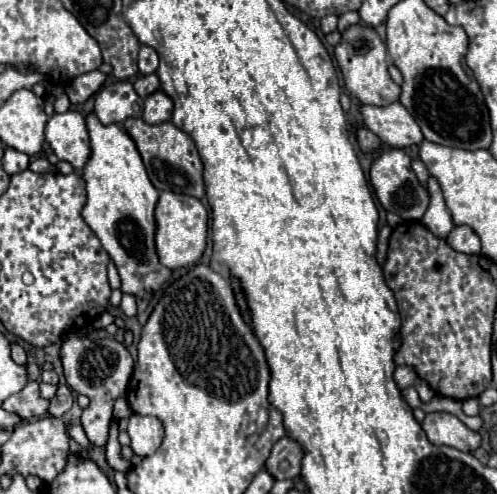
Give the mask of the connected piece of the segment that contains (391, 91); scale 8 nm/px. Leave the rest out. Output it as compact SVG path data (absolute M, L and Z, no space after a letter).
M359 24L349 26L343 32L343 40L335 46L335 58L343 72L347 90L363 104L393 104L393 100L399 102L401 88L393 84L387 72L387 48L373 28Z

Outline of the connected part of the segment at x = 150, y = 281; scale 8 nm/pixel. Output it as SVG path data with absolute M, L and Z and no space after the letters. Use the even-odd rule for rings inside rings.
M91 114L87 118L87 128L91 138L91 158L83 168L87 188L83 218L117 266L121 276L121 292L135 298L147 298L171 278L171 270L159 262L155 248L155 206L159 200L159 190L153 188L137 146L127 136L123 126L103 126L95 114Z

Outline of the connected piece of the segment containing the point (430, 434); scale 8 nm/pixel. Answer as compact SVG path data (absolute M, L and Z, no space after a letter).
M431 412L425 416L421 426L429 442L435 446L451 446L463 452L473 452L481 442L477 432L469 430L457 416L449 412Z

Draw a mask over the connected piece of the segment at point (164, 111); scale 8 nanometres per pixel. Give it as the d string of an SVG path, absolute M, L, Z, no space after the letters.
M157 90L151 96L145 98L145 108L143 108L143 120L147 124L161 124L171 120L171 112L173 112L173 100Z

